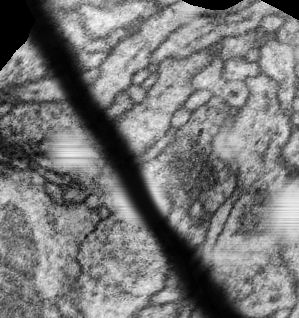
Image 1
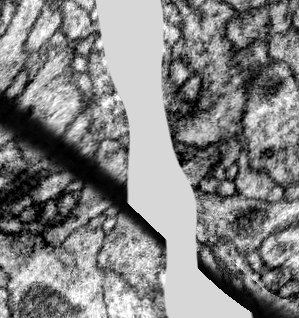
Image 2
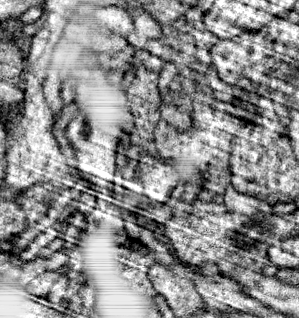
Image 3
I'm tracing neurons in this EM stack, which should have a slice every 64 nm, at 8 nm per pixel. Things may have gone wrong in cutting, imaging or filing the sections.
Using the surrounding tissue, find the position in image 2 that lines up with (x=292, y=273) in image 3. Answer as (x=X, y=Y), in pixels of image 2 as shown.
(x=274, y=275)

